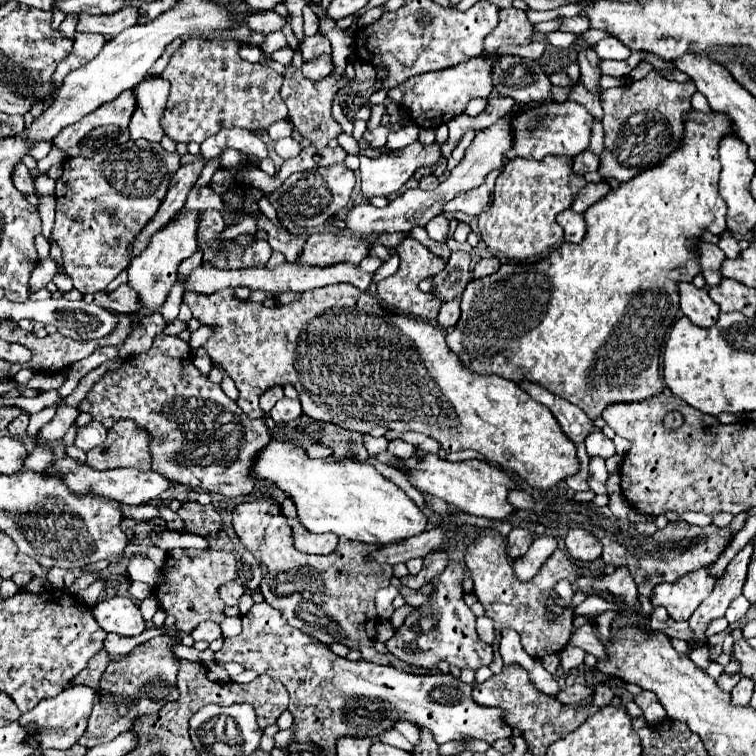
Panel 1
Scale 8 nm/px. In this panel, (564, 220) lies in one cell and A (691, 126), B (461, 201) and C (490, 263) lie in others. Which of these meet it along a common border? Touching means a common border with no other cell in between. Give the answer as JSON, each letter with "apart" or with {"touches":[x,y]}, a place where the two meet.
{"A":{"touches":[583,237]},"B":"apart","C":"apart"}

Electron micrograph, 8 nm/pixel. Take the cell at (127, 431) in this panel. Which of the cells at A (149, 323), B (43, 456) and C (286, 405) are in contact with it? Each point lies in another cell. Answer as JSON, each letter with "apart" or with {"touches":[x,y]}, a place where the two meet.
{"A":"apart","B":"apart","C":"apart"}

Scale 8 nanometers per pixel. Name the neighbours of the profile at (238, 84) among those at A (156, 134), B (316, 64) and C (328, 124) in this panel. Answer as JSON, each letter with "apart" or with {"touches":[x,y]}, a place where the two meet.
{"A":{"touches":[165,104]},"B":"apart","C":{"touches":[281,96]}}

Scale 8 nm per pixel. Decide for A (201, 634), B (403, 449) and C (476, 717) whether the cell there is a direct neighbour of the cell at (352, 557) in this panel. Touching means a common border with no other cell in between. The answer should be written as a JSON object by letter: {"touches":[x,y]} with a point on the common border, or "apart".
{"A":"apart","B":"apart","C":{"touches":[294,626]}}

